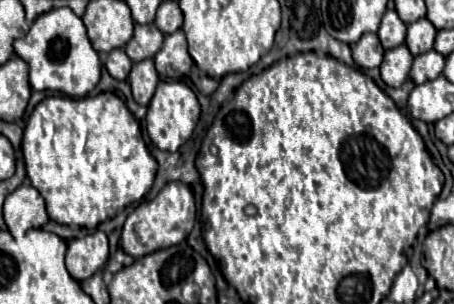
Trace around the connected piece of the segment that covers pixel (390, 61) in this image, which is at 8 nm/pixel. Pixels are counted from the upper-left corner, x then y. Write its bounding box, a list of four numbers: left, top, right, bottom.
[381,44,413,88]

